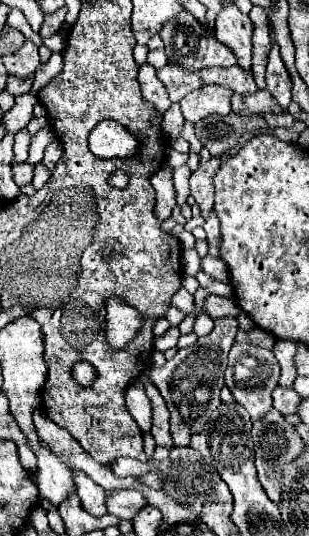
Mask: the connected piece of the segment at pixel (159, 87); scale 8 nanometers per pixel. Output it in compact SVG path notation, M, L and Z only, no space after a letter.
M145 63L141 69L139 69L139 85L141 85L141 93L143 97L159 111L159 113L165 113L171 105L169 97L167 97L167 91L165 91L165 85L157 79L157 71Z

